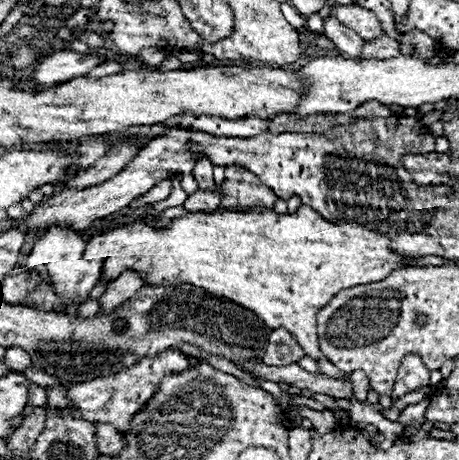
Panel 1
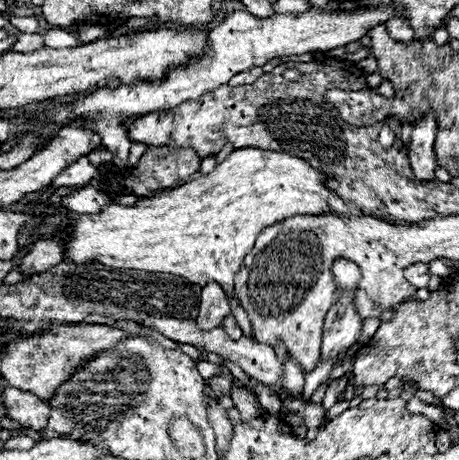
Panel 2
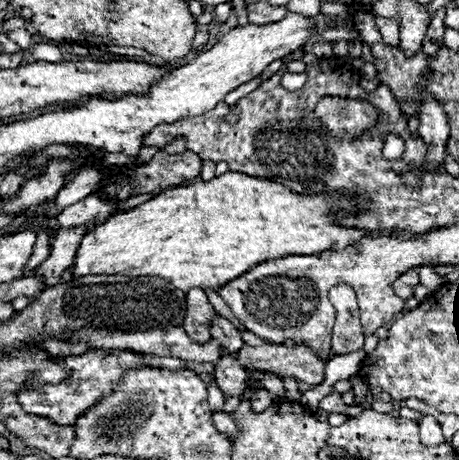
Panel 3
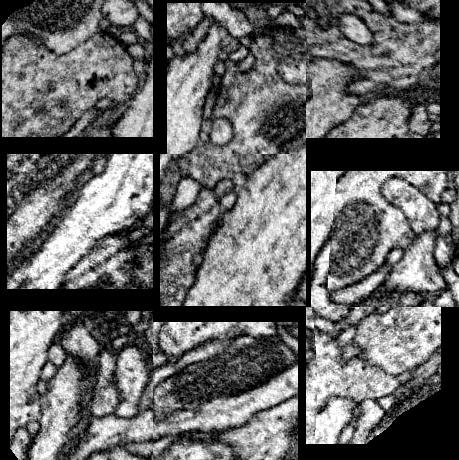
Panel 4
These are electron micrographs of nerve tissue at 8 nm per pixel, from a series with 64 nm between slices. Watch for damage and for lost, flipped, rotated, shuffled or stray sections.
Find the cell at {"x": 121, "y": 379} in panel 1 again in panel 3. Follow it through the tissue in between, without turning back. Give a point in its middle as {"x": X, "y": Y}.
{"x": 90, "y": 376}

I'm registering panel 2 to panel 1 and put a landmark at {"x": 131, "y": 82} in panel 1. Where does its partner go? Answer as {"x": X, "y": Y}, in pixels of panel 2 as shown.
{"x": 56, "y": 55}

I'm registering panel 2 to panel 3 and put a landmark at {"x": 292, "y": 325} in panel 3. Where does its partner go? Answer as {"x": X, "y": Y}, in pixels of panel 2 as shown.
{"x": 283, "y": 311}

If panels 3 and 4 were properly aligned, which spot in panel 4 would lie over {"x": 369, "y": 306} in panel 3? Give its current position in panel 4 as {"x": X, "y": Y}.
{"x": 424, "y": 181}

